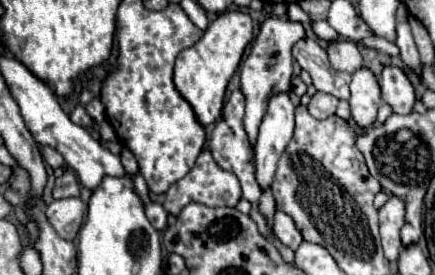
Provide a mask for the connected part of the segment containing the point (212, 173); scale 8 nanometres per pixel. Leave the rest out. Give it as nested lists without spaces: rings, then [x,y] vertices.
[[[203,150],[195,162],[195,166],[189,170],[189,174],[185,178],[181,178],[179,182],[175,182],[167,194],[165,194],[165,202],[163,208],[171,214],[179,214],[183,210],[183,206],[187,206],[189,202],[199,202],[205,206],[235,206],[241,198],[241,186],[239,180],[235,178],[235,174],[221,170],[215,160],[211,158],[209,150]]]

